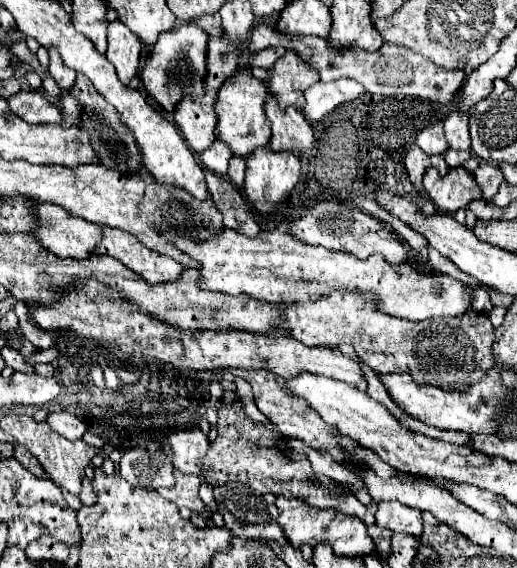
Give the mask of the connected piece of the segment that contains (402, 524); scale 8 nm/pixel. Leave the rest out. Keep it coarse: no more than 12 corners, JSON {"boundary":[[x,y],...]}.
{"boundary":[[381,502],[379,528],[423,534],[421,510]]}

